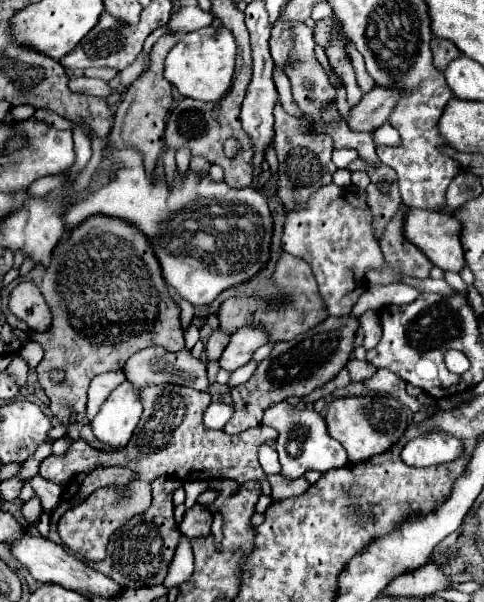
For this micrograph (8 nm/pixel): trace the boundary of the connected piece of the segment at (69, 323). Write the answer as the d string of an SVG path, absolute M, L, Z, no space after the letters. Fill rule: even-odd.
M104 216L88 218L84 224L72 230L70 238L62 240L56 246L50 268L34 266L34 270L28 272L24 280L32 280L44 294L48 306L52 308L52 328L42 334L32 332L30 338L44 348L44 358L36 368L36 374L42 390L50 400L52 414L62 424L70 424L70 412L76 412L76 422L88 424L86 390L96 374L122 370L126 360L134 352L148 346L162 346L168 352L184 350L180 308L170 298L168 284L160 276L160 266L148 244L148 238L144 238L134 226L128 226L126 222L118 222ZM52 370L64 370L66 380L62 384L52 384Z

